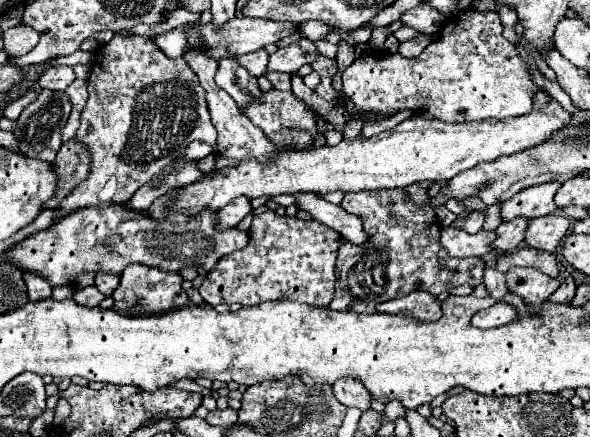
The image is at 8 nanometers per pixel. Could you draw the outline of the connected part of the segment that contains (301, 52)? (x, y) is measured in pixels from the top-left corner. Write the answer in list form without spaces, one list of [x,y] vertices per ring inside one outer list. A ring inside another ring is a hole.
[[[301,39],[301,41],[295,43],[295,45],[277,49],[277,51],[269,57],[267,71],[295,73],[295,71],[299,71],[303,65],[313,63],[317,55],[319,55],[319,51],[315,49],[315,45],[313,45],[309,39]]]

